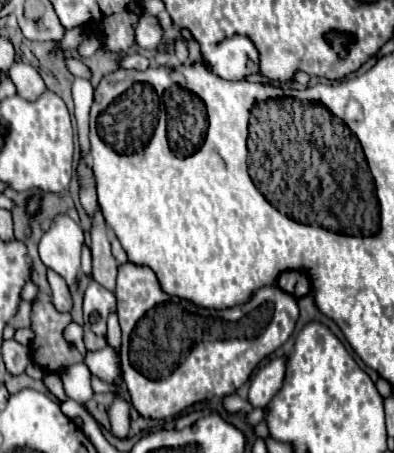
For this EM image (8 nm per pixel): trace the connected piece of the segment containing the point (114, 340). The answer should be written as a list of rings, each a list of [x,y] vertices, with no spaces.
[[[111,311],[109,319],[107,319],[107,343],[113,349],[119,349],[119,345],[121,345],[121,327],[119,327],[117,311]]]

